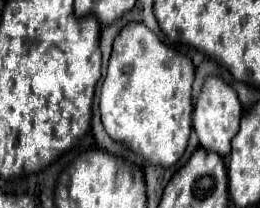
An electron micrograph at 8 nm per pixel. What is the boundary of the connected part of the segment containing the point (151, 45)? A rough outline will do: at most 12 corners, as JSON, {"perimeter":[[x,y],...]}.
{"perimeter":[[145,24],[113,42],[107,134],[173,166],[191,134],[193,62]]}

